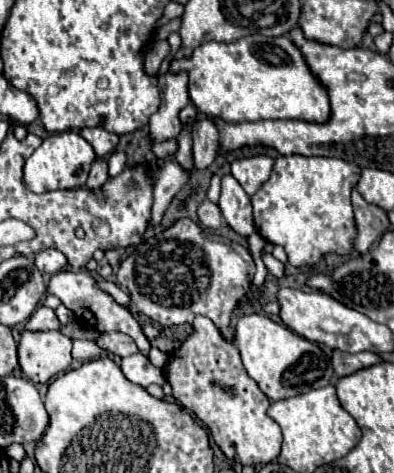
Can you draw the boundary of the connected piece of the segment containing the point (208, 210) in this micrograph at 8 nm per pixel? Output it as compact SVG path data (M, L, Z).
M205 199L205 201L199 205L197 215L199 215L199 221L201 221L205 227L209 227L209 229L215 229L215 227L221 225L221 209L219 209L217 203L213 203L213 201L209 201L209 199Z

